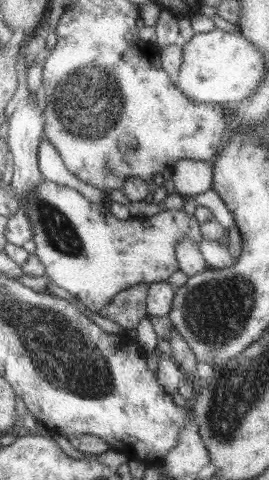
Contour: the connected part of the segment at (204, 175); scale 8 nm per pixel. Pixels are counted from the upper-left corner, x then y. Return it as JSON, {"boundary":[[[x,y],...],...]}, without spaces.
{"boundary":[[[179,160],[170,169],[173,172],[175,192],[182,197],[196,196],[212,189],[212,162]]]}

